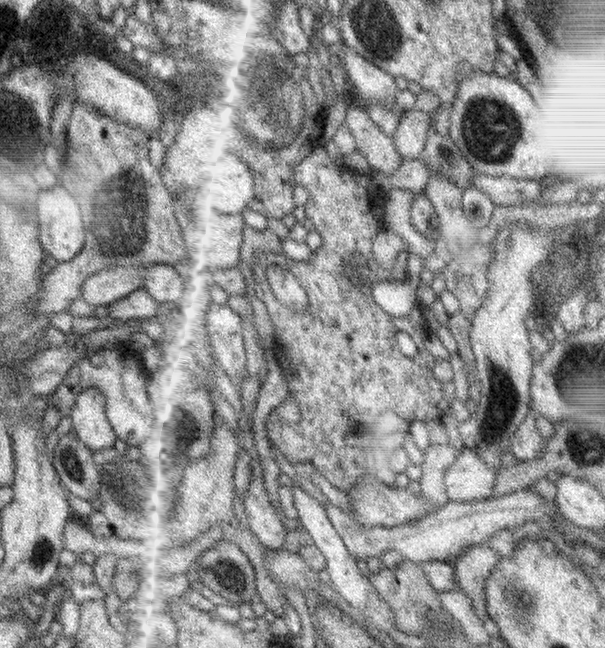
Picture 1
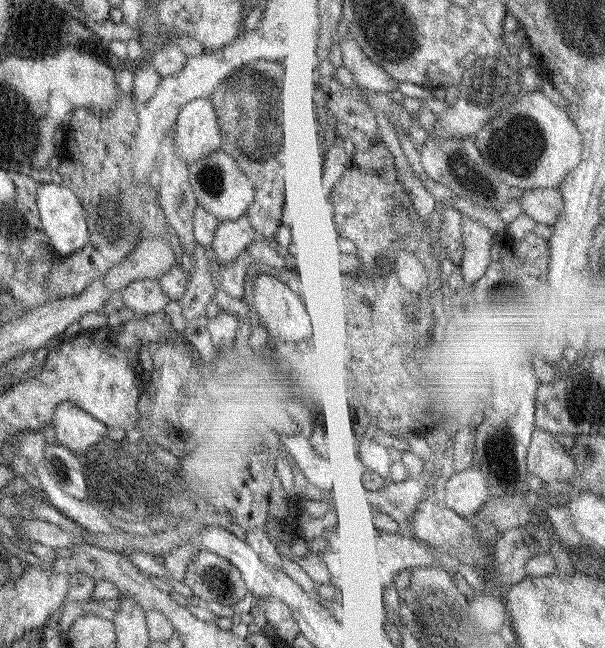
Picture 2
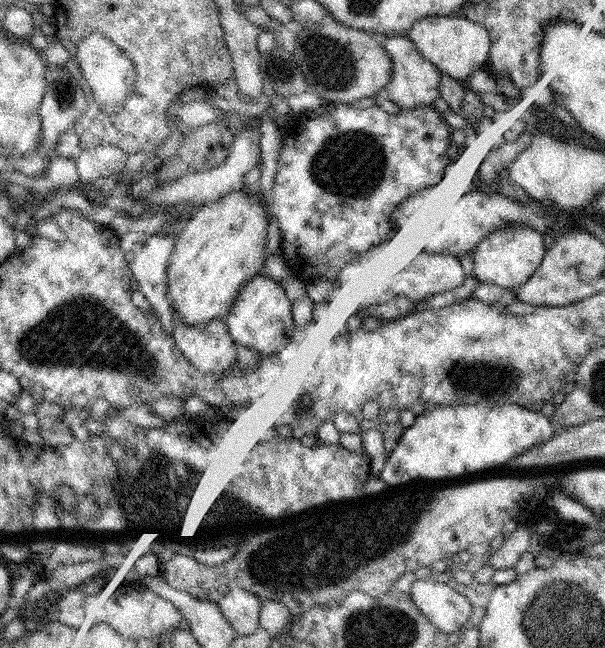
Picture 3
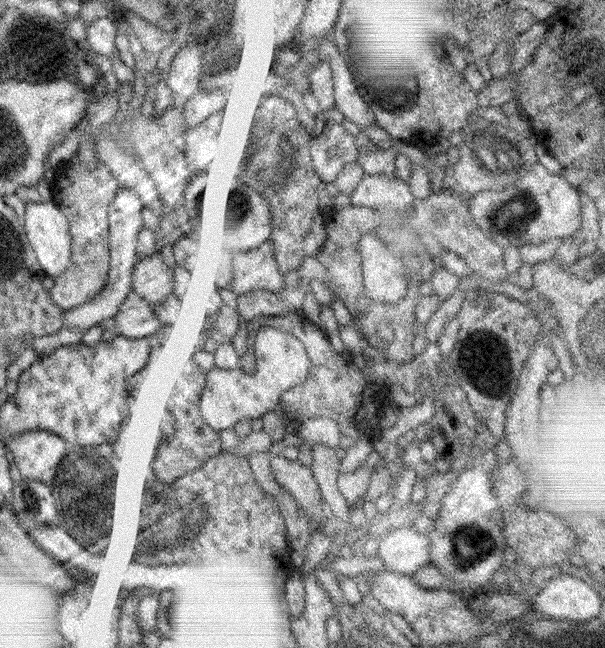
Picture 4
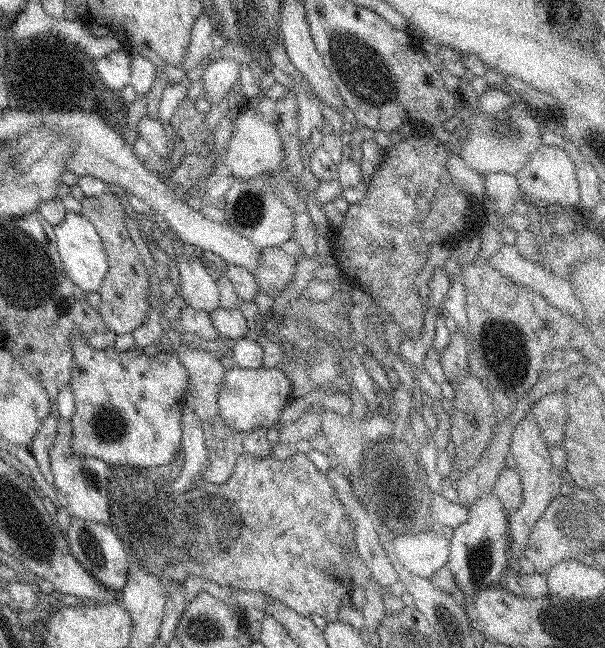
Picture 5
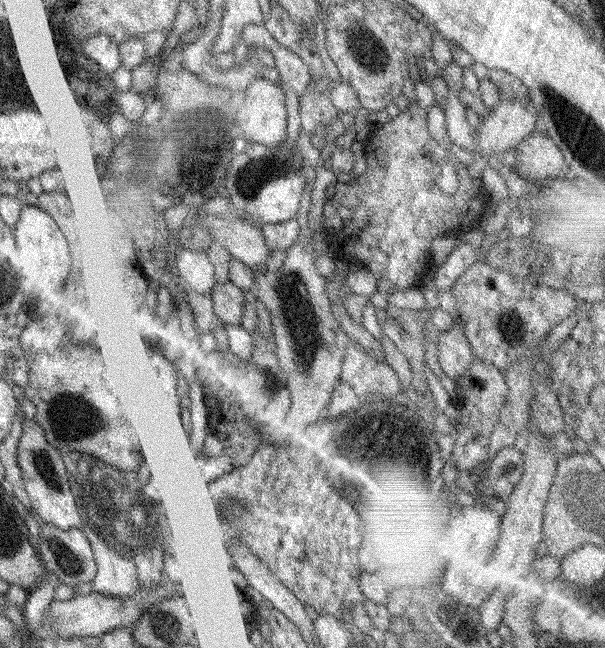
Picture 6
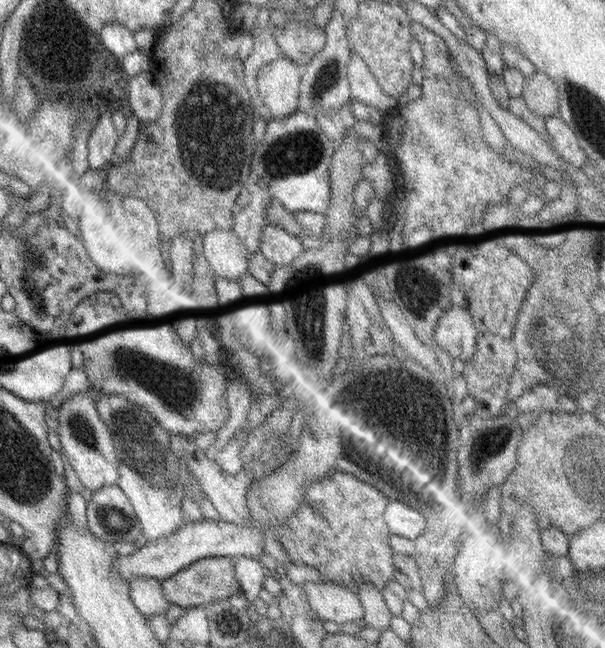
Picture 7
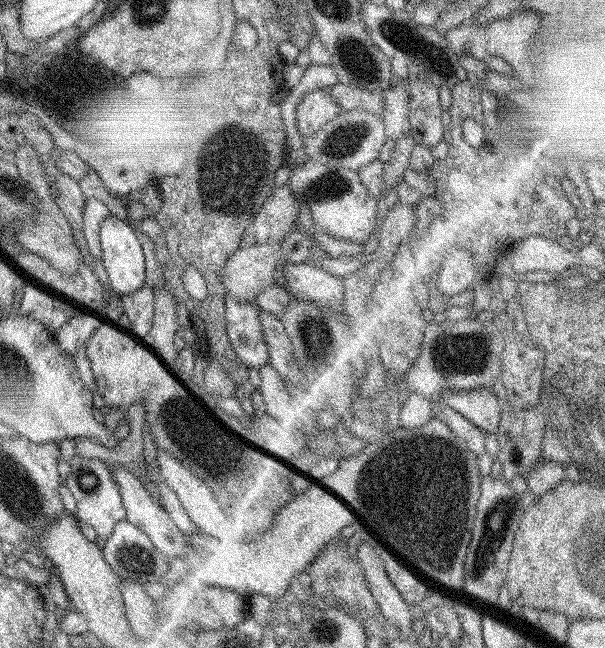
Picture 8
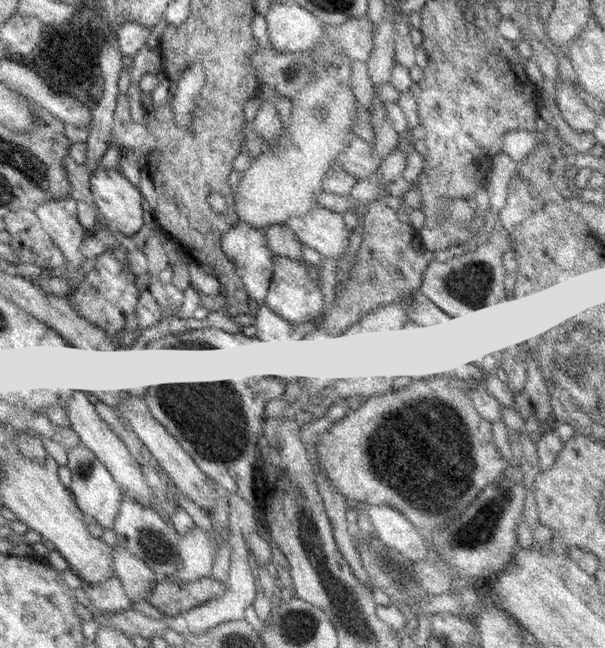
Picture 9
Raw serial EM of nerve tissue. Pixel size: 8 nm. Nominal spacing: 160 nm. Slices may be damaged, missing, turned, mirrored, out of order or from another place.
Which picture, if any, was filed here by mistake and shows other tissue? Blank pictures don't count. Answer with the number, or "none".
3

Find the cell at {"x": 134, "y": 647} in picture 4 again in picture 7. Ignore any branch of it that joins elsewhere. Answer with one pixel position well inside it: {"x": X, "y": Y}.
{"x": 146, "y": 595}

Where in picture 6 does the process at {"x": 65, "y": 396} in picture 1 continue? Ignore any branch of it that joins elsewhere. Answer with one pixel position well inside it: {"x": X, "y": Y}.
{"x": 85, "y": 402}

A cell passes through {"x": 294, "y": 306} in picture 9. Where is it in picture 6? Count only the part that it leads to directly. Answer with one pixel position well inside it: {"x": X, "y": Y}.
{"x": 227, "y": 300}

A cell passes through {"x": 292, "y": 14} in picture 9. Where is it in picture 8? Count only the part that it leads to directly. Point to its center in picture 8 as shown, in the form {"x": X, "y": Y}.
{"x": 317, "y": 108}

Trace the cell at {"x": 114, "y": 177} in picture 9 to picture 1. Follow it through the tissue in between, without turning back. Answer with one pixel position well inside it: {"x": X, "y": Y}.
{"x": 59, "y": 226}

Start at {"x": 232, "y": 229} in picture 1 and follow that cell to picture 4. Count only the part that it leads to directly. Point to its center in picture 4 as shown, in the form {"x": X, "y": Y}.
{"x": 256, "y": 269}

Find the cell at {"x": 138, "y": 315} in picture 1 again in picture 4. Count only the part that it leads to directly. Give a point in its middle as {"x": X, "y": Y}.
{"x": 135, "y": 319}

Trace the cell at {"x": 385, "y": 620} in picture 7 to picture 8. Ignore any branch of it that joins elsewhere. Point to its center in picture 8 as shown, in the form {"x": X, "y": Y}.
{"x": 395, "y": 612}

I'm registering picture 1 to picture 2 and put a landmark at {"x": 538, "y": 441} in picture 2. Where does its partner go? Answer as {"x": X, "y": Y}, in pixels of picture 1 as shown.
{"x": 534, "y": 435}

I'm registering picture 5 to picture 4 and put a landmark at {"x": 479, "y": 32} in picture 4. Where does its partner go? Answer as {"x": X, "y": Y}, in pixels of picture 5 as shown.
{"x": 452, "y": 16}

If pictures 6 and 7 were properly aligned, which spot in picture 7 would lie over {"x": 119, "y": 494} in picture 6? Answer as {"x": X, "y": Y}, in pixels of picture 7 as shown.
{"x": 160, "y": 448}

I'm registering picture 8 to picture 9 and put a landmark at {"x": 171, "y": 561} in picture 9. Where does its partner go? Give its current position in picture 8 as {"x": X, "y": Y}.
{"x": 167, "y": 578}

